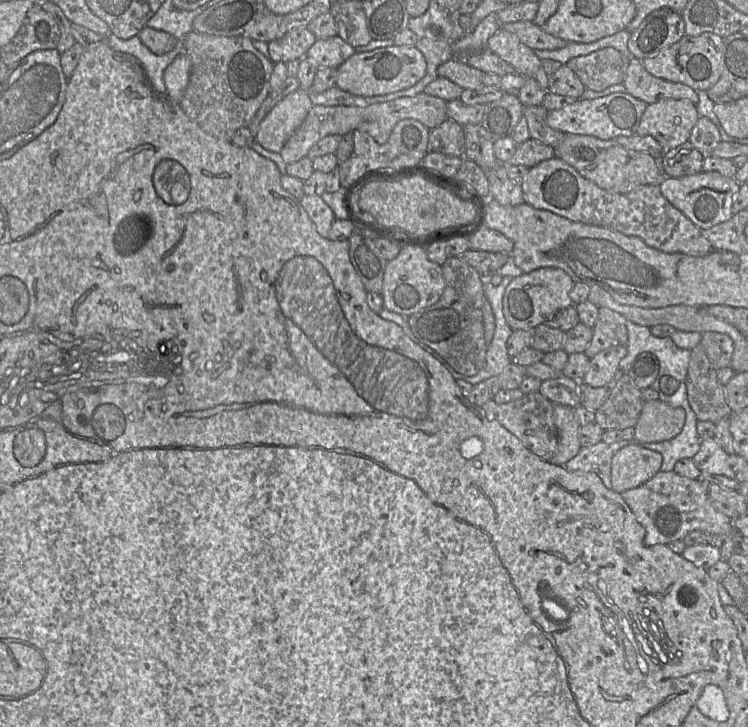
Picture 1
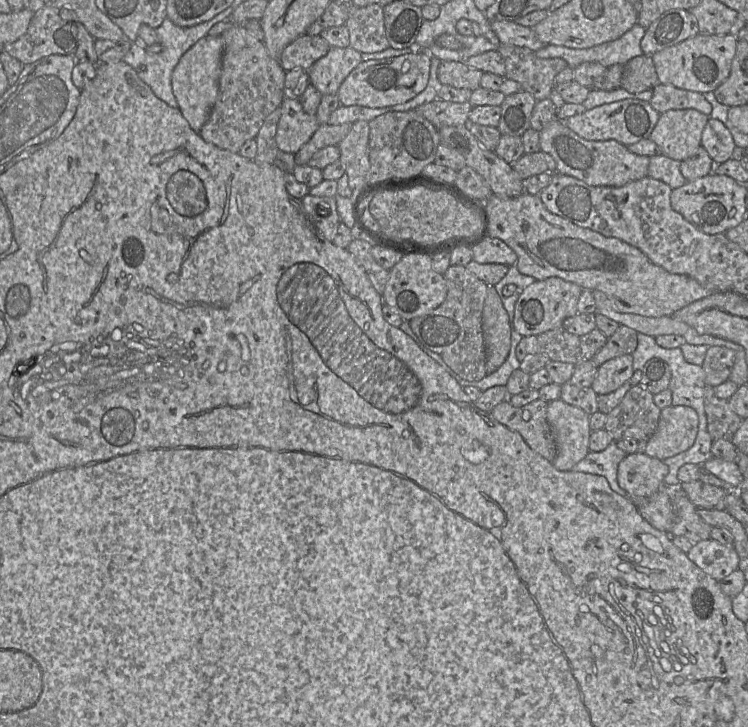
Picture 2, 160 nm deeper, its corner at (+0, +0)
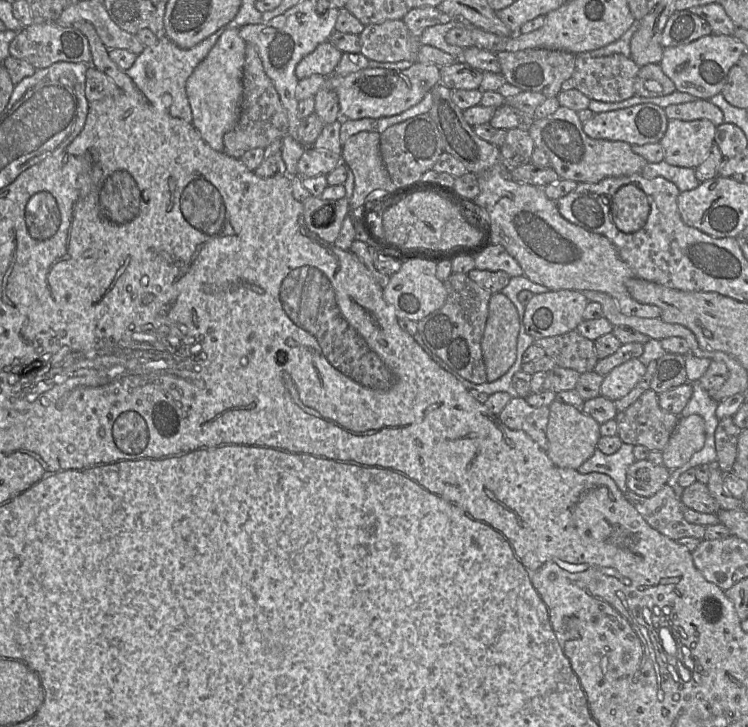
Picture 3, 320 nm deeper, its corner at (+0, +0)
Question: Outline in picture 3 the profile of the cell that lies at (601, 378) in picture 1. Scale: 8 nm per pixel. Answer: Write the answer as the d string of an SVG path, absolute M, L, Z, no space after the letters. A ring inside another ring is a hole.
M634 358L613 368L604 379L600 388L600 395L611 401L626 396L642 379L647 366Z

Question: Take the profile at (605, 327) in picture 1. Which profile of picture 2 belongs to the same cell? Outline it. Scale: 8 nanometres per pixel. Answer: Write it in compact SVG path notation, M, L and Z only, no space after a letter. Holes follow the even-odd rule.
M619 325L605 345L591 359L599 367L604 362L625 354L633 354L638 345L638 332L626 325Z

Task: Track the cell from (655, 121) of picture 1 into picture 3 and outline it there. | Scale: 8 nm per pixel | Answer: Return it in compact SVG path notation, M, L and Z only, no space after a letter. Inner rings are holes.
M668 119L666 133L659 142L664 150L664 161L673 166L695 169L707 158L715 132L716 126L706 119Z

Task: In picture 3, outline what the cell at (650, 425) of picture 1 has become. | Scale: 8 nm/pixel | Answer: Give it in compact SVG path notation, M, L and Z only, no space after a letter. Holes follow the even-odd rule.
M697 414L680 417L662 451L663 465L670 471L683 466L698 451L706 440L704 419Z

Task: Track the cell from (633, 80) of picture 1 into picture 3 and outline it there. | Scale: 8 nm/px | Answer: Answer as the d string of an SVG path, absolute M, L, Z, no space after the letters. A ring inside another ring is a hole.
M696 99L682 104L673 104L664 108L668 119L694 121L706 119L716 127L724 123L723 112L709 100Z

